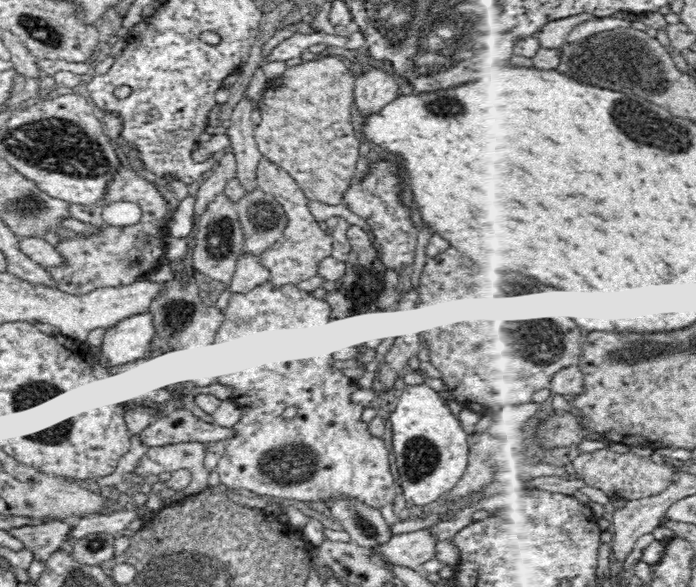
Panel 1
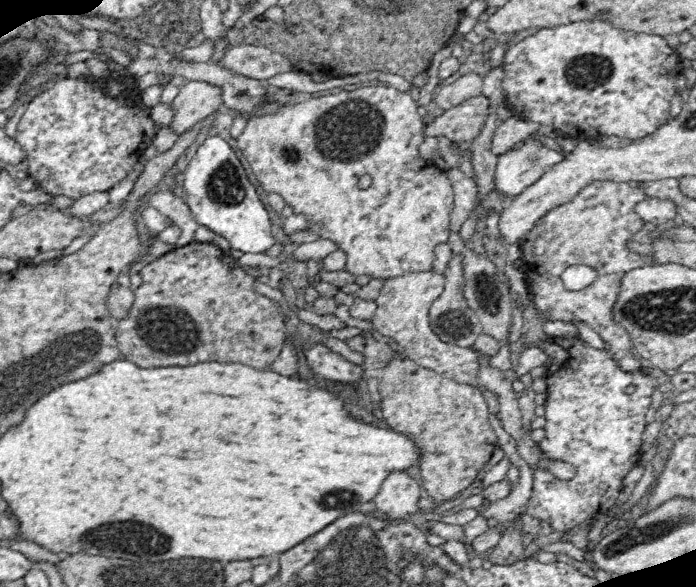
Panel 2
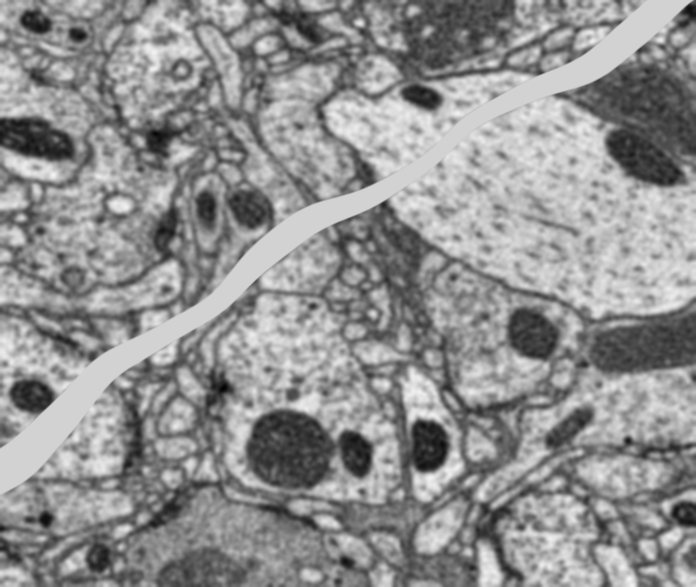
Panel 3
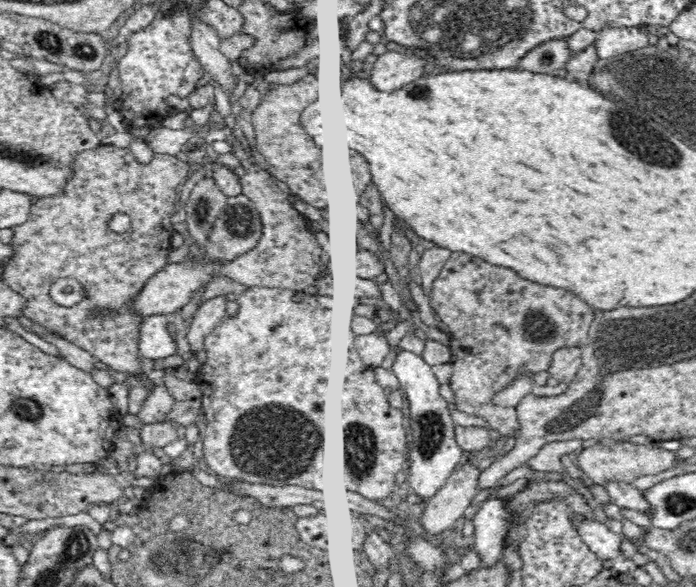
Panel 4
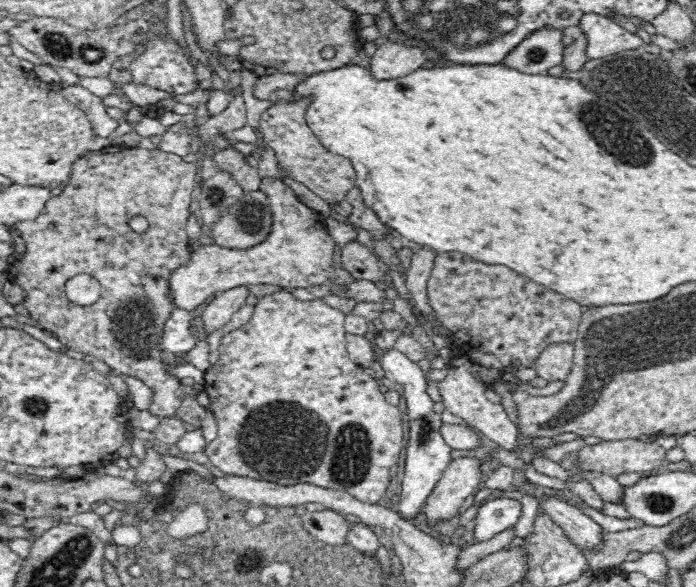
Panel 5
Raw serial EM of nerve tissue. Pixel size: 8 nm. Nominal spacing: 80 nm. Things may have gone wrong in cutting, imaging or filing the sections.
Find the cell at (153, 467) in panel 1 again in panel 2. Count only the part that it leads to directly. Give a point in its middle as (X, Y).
(454, 94)

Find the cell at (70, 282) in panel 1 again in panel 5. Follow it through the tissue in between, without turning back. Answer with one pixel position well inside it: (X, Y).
(86, 230)

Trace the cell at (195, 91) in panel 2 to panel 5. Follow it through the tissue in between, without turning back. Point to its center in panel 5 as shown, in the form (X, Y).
(461, 478)

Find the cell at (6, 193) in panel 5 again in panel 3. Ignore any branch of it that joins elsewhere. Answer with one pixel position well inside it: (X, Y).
(15, 196)

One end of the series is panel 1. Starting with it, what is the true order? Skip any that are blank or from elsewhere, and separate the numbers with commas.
1, 2, 3, 4, 5

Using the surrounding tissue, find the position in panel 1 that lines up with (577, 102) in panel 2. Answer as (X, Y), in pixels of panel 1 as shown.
(62, 377)

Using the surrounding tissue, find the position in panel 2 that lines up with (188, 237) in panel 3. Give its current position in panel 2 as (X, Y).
(503, 275)

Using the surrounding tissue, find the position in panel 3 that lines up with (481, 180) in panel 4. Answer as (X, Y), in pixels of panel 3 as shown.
(473, 187)

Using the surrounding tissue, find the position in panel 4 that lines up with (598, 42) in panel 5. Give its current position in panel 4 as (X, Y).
(612, 41)

